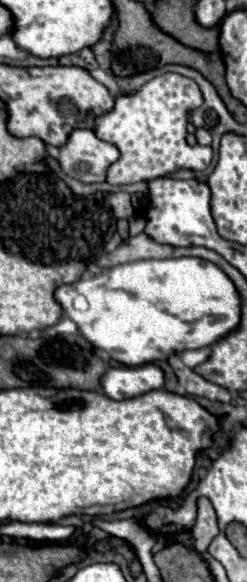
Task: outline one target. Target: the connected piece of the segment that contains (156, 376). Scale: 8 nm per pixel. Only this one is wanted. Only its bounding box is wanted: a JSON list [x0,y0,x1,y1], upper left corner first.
[101,364,163,400]

